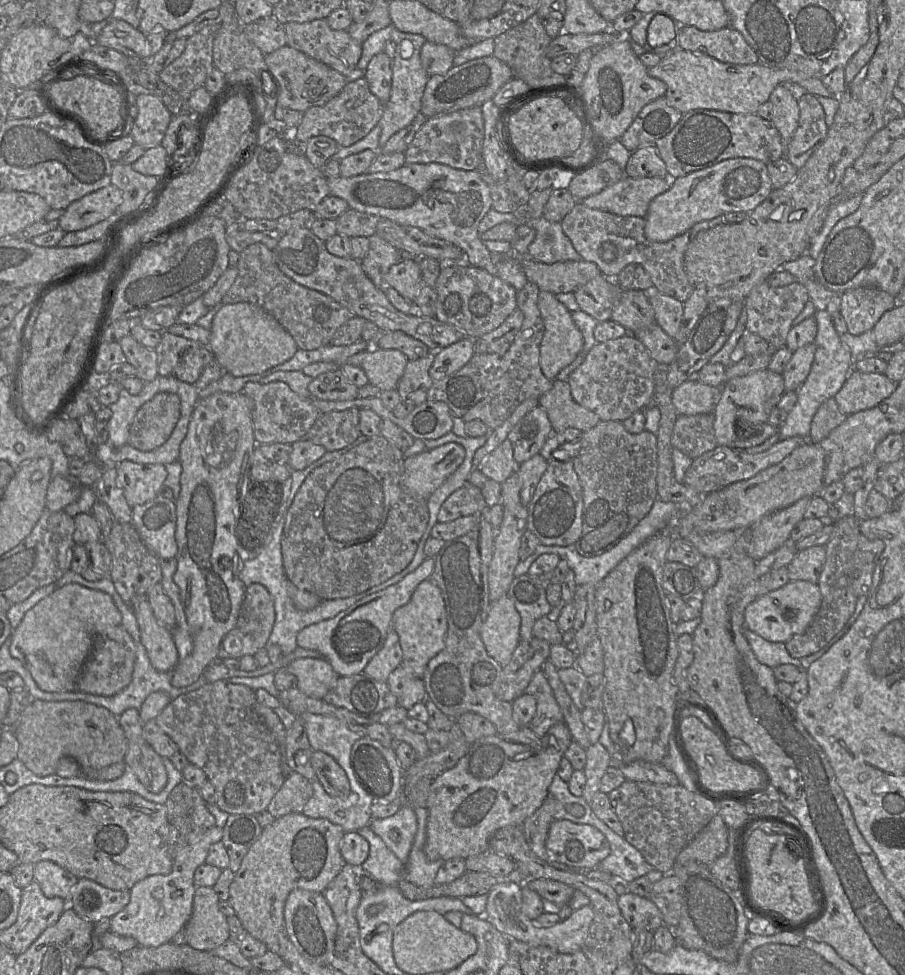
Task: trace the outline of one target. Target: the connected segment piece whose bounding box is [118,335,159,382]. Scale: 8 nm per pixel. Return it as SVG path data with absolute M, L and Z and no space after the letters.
M131 335L124 336L118 343L120 344L123 353L127 358L127 362L135 367L136 376L139 377L139 379L143 380L144 382L151 382L159 375L157 354L155 349L150 349L143 346Z

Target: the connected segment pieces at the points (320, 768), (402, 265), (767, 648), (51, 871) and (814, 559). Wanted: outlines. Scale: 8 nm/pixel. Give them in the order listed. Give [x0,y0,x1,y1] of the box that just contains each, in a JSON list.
[[311,751,351,798],[385,257,421,301],[742,626,802,669],[34,860,78,899],[788,546,826,583]]

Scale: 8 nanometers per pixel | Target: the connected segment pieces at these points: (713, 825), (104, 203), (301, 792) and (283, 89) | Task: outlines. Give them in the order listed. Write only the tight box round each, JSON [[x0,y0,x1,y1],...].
[[675,814,729,865],[58,185,123,232],[266,772,313,818],[265,45,348,113]]

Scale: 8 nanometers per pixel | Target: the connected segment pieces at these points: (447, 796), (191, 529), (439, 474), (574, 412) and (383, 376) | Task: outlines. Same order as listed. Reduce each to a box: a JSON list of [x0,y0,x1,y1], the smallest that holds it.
[[424,721,572,861],[172,391,255,688],[403,442,464,499],[537,380,600,432],[348,350,408,392]]

